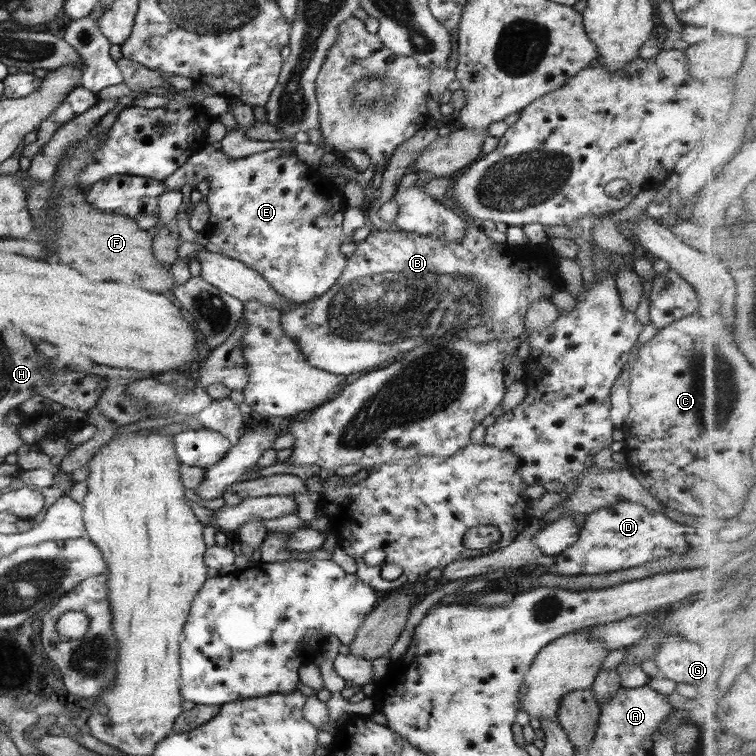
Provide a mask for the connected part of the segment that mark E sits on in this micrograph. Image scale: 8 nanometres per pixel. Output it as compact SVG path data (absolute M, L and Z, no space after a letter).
M207 143L202 150L194 152L182 166L178 167L176 172L162 181L164 186L166 186L166 190L181 189L185 184L190 184L192 188L196 188L196 185L198 185L200 181L204 181L209 188L208 194L205 195L205 201L208 203L210 210L208 223L206 228L202 230L202 232L208 236L208 243L205 245L205 248L210 252L222 254L222 256L225 257L232 257L233 260L242 262L245 266L252 268L252 270L258 271L265 280L268 281L268 284L274 288L275 292L282 294L282 298L284 298L286 302L299 305L300 303L314 299L314 297L322 296L328 289L336 284L336 281L342 276L347 266L348 258L341 252L340 246L344 242L352 241L352 236L348 238L348 236L344 234L344 230L342 230L344 208L341 208L340 212L334 212L334 208L332 208L332 204L330 203L330 198L332 198L334 194L341 197L340 188L337 187L330 178L322 176L317 167L302 162L302 159L298 158L293 150L271 148L270 150L266 150L266 152L252 154L252 156L247 156L246 158L226 158L224 152L218 147L218 144L213 145Z

